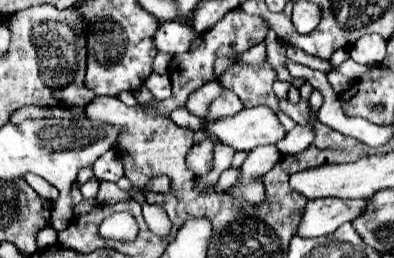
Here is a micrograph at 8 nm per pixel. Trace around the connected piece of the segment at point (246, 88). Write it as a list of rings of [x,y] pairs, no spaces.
[[[265,62],[259,66],[239,65],[232,67],[232,71],[226,71],[220,77],[220,83],[234,91],[244,107],[256,107],[268,105],[276,111],[280,123],[284,123],[286,129],[294,127],[294,121],[276,105],[276,95],[272,91],[272,83],[277,80],[272,66]]]

